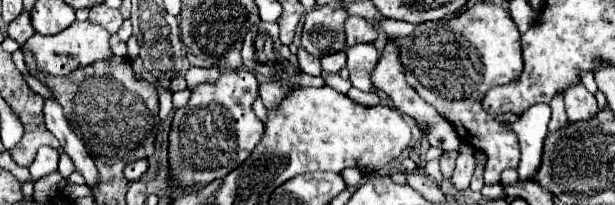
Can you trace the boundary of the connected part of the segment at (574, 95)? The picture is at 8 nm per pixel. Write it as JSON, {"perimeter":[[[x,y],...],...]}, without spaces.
{"perimeter":[[[582,84],[568,86],[564,92],[564,102],[566,102],[566,114],[570,122],[588,120],[598,112],[594,94],[590,94]]]}

